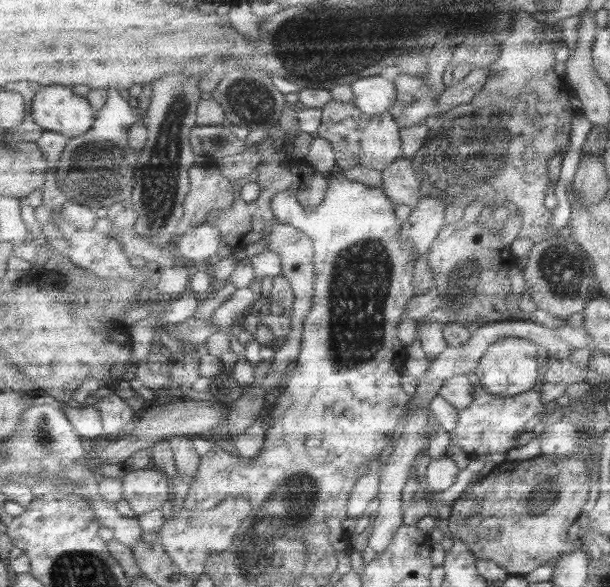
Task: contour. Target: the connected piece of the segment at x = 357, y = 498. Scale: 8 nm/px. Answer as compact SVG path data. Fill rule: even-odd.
M373 460L369 464L369 474L365 474L363 478L359 478L359 482L355 484L353 492L351 492L351 500L349 500L349 518L363 518L367 516L365 510L367 506L379 498L379 490L381 490L381 476L379 476L379 460Z

